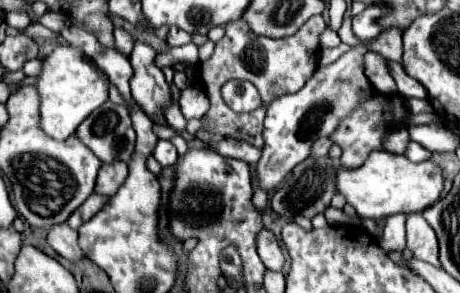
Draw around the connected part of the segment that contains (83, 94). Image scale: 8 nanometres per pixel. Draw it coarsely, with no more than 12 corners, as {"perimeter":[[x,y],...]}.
{"perimeter":[[81,48],[43,60],[41,128],[55,140],[109,98],[109,78]]}

